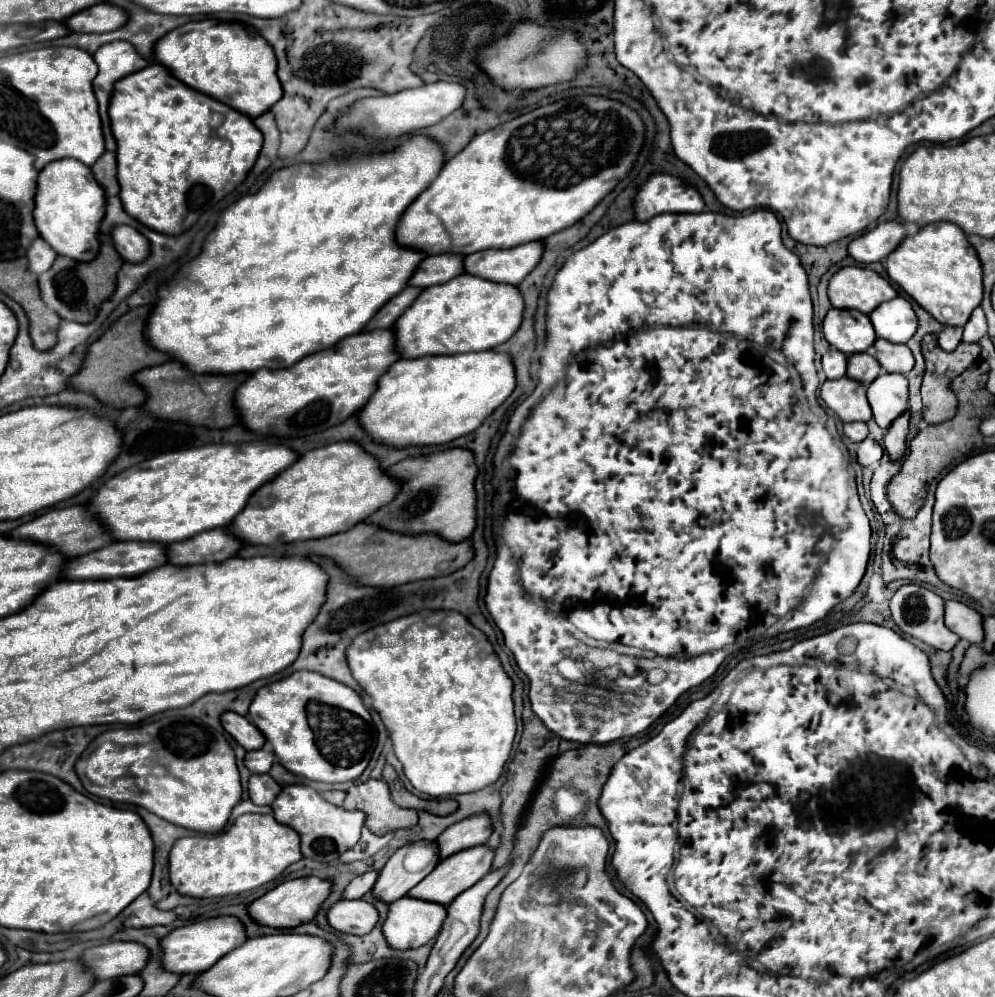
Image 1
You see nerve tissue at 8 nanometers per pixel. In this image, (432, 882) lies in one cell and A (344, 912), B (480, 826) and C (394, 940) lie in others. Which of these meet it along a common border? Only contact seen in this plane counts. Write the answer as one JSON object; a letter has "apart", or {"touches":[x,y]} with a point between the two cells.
{"A":"apart","B":{"touches":[463,849]},"C":{"touches":[426,900]}}

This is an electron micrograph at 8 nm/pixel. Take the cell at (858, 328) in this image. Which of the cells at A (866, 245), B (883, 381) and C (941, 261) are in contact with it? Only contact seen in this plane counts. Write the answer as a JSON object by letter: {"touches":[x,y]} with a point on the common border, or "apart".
{"A":"apart","B":"apart","C":"apart"}

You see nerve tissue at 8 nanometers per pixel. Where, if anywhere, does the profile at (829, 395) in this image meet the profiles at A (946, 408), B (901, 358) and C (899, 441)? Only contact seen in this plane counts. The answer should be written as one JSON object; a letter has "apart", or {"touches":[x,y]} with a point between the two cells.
{"A":"apart","B":"apart","C":"apart"}

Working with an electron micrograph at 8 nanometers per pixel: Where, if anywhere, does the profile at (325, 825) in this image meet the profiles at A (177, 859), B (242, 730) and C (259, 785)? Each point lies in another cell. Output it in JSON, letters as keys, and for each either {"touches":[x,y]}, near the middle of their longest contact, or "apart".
{"A":{"touches":[293,830]},"B":"apart","C":{"touches":[276,796]}}

